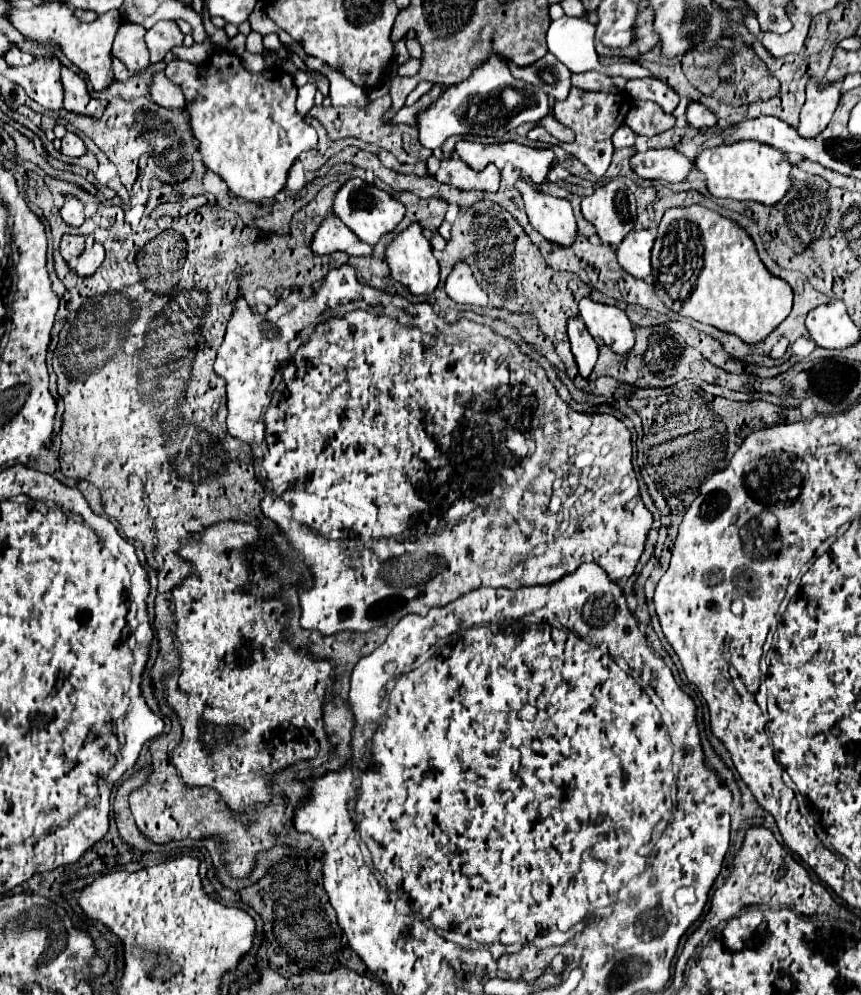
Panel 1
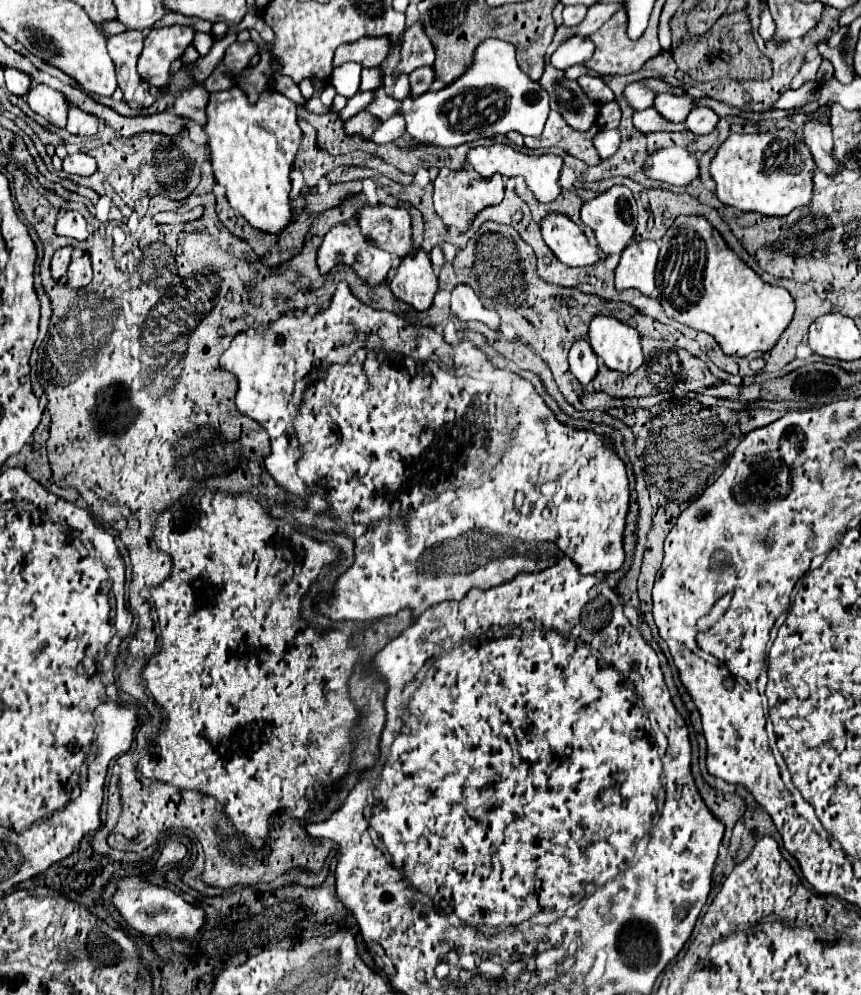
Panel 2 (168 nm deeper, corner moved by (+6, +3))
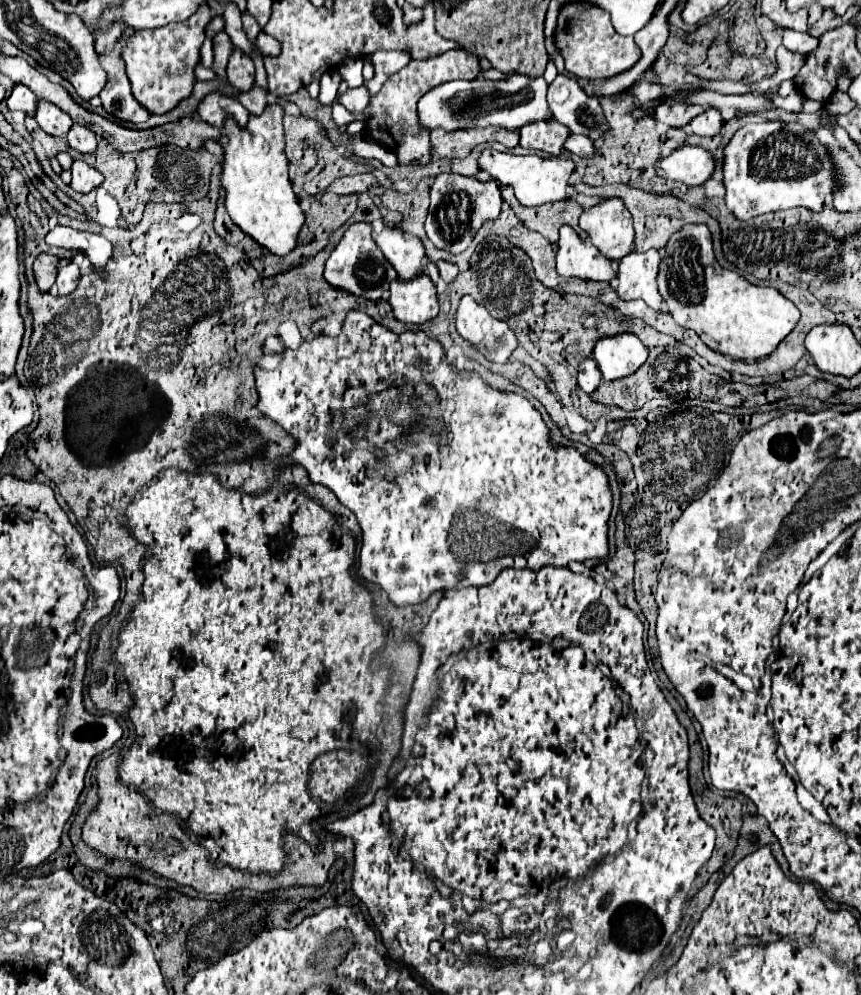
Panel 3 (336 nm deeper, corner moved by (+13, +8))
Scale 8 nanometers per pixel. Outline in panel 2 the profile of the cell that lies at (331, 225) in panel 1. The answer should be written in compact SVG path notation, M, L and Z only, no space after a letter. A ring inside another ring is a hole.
M355 221L351 223L343 223L343 225L335 225L323 239L321 247L319 247L319 255L317 255L317 265L321 275L327 275L335 265L349 265L357 277L361 277L361 281L365 281L369 287L373 285L381 285L389 279L389 271L393 269L393 255L385 253L381 249L375 249L375 245L369 245L369 241L363 239L361 229Z

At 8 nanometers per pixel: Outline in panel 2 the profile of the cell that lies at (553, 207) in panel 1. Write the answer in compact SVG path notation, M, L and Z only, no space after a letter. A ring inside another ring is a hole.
M549 215L541 221L541 235L553 255L569 267L589 267L601 261L597 249L589 245L585 233L577 223L565 215Z

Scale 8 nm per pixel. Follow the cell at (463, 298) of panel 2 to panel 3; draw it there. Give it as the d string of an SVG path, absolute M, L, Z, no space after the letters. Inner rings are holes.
M468 294L460 298L454 324L458 334L476 344L492 362L506 362L512 350L518 346L510 326L504 320L492 318L490 312Z

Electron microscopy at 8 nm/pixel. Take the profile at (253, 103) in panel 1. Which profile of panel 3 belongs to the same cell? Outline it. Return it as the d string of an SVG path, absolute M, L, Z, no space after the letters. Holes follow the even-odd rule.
M276 102L268 104L260 116L250 114L248 124L240 128L232 116L224 118L224 160L222 160L222 188L226 190L226 210L232 222L252 236L260 246L284 256L294 248L300 232L304 212L292 192L288 180L288 160L284 156L284 108Z

